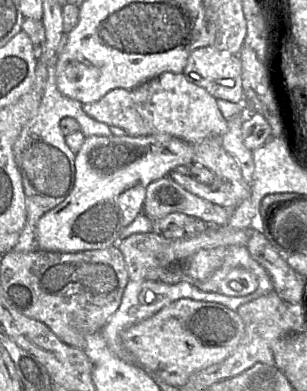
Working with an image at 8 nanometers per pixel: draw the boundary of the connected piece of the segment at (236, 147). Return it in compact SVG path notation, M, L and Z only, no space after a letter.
M244 107L241 112L234 115L228 121L227 132L220 137L222 147L233 156L239 163L242 177L250 185L254 172L252 151L247 149L242 140L242 125L249 120L255 112Z

